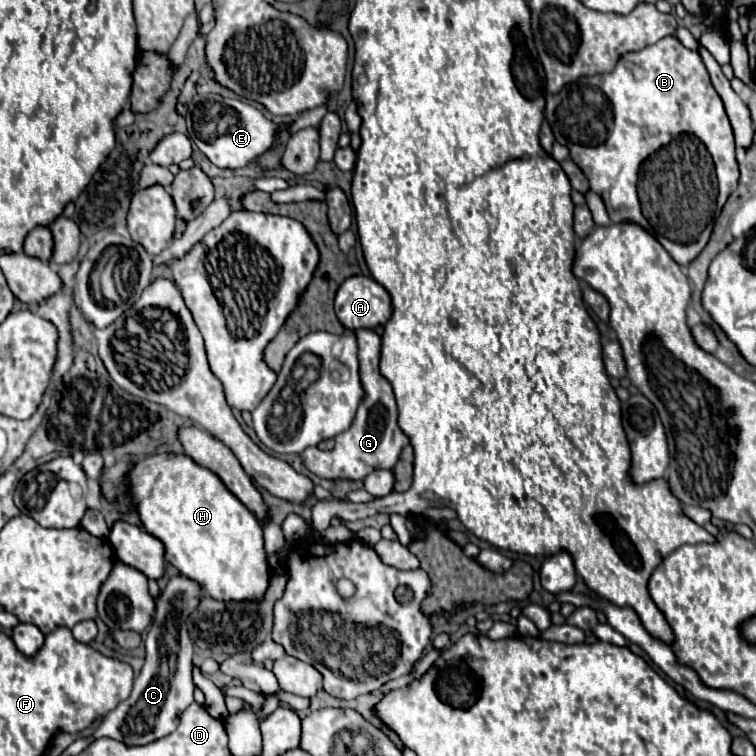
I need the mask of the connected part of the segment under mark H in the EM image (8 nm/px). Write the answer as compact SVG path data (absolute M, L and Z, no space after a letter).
M163 453L163 455L153 455L153 457L145 457L141 459L139 467L135 467L135 471L131 473L131 489L135 491L135 511L141 517L143 529L147 533L151 533L153 537L157 537L163 545L165 545L165 557L167 561L179 569L179 573L191 581L195 581L209 597L217 599L217 601L261 601L265 597L265 591L269 589L271 583L271 569L269 569L269 561L267 561L267 551L265 551L265 541L263 541L263 529L259 525L259 521L255 519L255 515L251 515L251 511L223 485L223 481L207 471L205 467L199 467L191 457L187 455L171 455L171 453Z

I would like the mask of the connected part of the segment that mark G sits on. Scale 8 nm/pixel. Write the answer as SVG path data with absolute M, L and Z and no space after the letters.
M359 329L355 331L355 335L359 343L359 375L365 389L365 397L357 409L355 423L335 437L335 447L331 451L321 451L313 447L303 451L303 463L307 465L307 469L327 479L361 481L367 473L375 469L391 469L397 463L401 449L409 443L407 435L397 425L397 405L393 389L389 381L379 373L381 337L371 329Z

